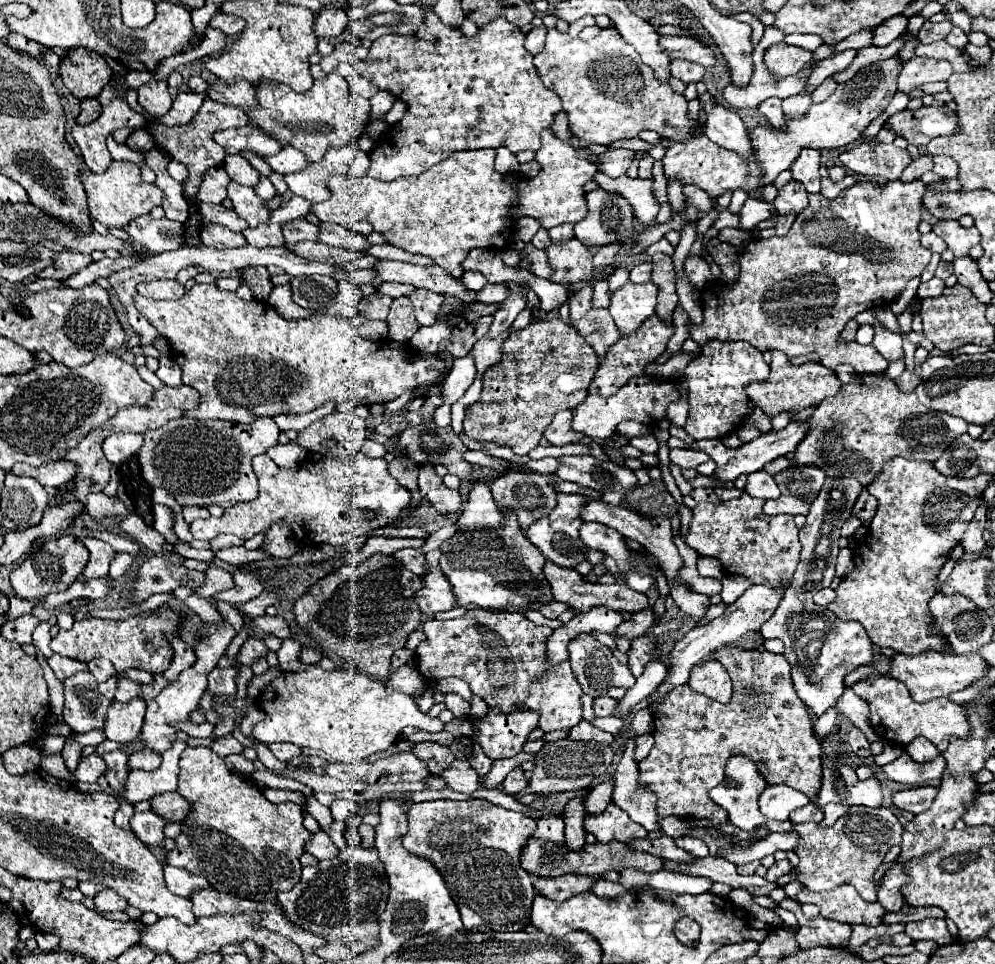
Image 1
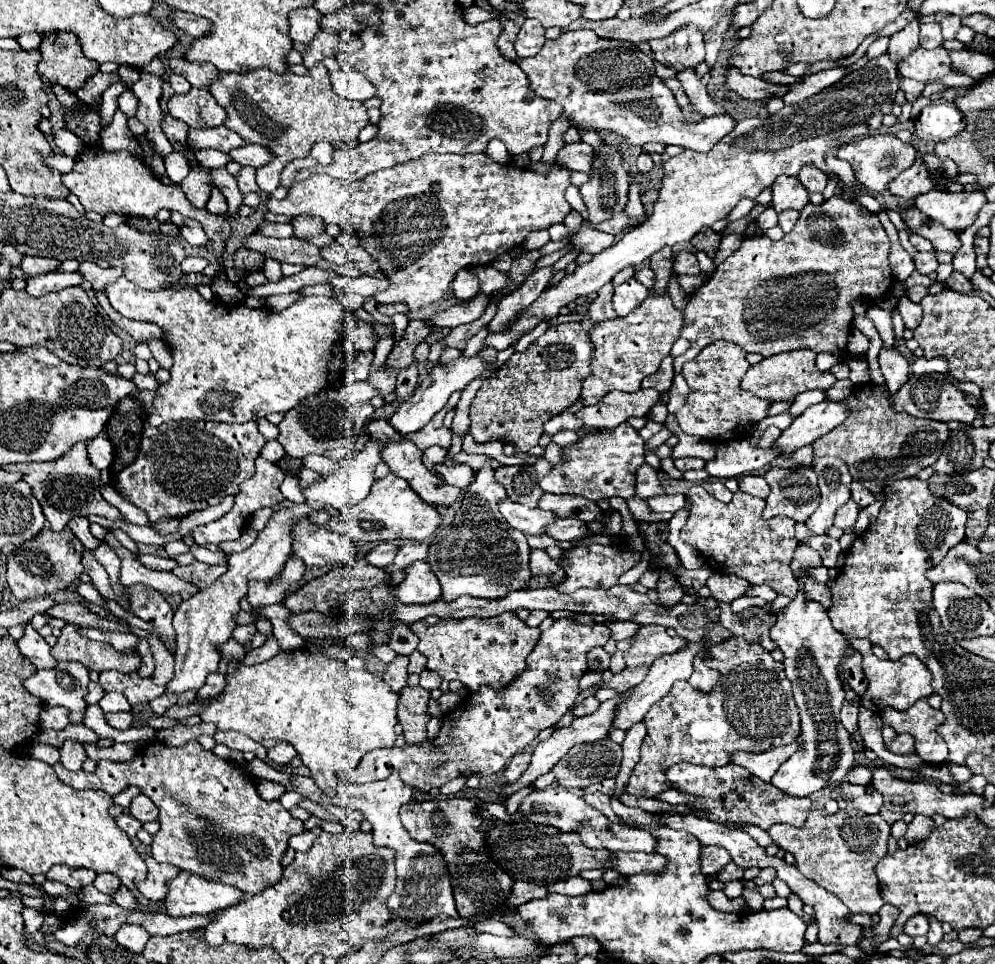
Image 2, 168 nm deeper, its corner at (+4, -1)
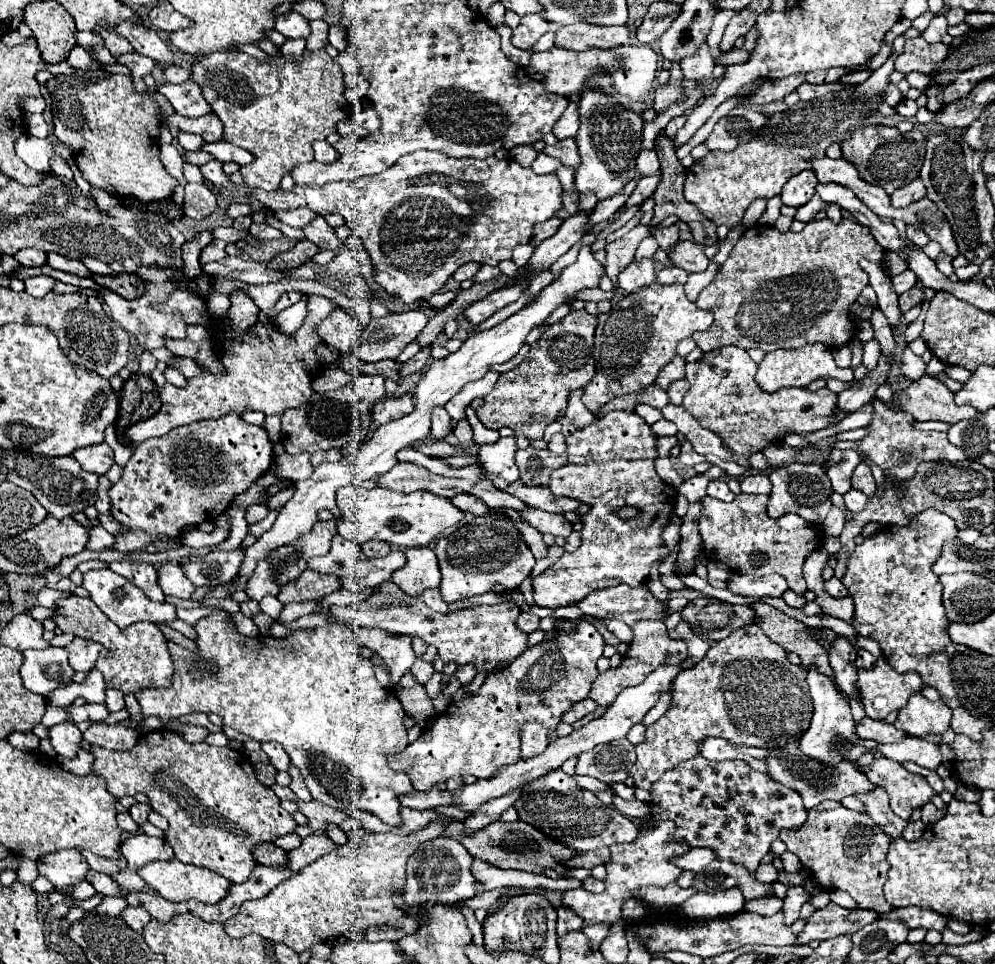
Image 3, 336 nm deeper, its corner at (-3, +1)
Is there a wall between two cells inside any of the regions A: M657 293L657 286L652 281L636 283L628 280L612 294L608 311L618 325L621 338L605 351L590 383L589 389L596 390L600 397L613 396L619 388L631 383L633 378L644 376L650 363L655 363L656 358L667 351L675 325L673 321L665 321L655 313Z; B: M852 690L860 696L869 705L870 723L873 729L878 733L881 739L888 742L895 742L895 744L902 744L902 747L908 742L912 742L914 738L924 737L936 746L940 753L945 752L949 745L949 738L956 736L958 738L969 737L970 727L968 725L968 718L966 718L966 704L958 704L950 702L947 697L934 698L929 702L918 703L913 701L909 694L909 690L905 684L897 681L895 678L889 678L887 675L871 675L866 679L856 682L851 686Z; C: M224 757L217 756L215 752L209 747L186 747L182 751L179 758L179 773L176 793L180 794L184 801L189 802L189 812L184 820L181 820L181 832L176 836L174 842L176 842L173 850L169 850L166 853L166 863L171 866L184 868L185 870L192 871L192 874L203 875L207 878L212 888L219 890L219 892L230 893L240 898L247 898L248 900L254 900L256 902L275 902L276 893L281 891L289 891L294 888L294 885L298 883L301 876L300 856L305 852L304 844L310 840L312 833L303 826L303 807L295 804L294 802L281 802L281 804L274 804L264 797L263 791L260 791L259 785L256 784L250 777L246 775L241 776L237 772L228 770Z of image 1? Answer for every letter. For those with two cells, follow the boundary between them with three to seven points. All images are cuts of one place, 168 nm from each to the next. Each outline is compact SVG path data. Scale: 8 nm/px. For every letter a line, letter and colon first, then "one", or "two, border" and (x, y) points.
A: two, border (655, 313), (650, 315), (630, 333), (621, 335)
B: one
C: one

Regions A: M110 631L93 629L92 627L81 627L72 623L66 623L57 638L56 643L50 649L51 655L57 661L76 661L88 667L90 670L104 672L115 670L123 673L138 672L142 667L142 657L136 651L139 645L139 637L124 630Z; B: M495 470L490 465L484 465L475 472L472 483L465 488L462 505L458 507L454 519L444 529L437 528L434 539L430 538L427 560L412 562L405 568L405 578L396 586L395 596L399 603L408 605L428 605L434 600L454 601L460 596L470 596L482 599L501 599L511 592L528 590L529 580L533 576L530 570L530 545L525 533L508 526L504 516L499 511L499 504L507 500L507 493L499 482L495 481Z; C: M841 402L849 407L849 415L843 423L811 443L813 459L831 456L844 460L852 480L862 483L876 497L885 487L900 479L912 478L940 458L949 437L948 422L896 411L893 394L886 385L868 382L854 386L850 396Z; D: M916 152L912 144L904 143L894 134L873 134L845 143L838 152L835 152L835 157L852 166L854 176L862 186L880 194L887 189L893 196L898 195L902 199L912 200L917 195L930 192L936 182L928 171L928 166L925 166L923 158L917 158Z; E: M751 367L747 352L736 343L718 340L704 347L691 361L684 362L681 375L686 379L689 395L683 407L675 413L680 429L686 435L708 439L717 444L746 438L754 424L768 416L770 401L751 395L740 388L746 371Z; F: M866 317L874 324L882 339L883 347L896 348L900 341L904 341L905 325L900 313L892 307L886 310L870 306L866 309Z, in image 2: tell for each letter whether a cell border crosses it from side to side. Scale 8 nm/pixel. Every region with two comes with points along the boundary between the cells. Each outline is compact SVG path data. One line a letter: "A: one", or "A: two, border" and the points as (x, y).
A: two, border (81, 627), (79, 632), (85, 637), (107, 642), (118, 651), (135, 650)
B: two, border (427, 560), (426, 562), (439, 582), (442, 598)
C: one
D: two, border (916, 157), (906, 169), (902, 170), (887, 185), (887, 188)
E: one
F: two, border (889, 310), (893, 328), (893, 347)

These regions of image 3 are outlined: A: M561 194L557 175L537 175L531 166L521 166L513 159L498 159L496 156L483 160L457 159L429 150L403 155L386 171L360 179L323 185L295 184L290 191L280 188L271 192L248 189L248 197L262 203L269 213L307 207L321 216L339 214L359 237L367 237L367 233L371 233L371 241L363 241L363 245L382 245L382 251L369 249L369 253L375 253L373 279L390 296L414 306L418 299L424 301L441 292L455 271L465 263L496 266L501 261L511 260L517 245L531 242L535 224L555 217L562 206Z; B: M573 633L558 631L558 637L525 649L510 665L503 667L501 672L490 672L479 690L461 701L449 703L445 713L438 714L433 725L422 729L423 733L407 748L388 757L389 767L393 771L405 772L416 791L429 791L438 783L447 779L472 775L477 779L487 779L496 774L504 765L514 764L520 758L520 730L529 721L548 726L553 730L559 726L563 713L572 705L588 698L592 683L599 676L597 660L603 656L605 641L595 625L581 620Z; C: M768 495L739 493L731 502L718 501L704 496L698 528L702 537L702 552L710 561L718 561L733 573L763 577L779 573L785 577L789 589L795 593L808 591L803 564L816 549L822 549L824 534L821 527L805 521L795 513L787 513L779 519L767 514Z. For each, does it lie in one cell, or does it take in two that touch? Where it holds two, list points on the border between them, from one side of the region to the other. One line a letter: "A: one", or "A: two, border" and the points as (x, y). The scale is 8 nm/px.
A: one
B: one
C: one

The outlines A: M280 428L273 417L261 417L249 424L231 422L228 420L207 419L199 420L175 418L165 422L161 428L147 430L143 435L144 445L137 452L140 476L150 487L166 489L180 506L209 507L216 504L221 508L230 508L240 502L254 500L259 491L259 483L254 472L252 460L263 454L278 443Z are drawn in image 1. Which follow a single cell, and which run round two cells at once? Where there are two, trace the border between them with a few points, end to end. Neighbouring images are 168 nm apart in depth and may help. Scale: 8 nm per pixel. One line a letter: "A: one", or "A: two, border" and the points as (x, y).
A: one

